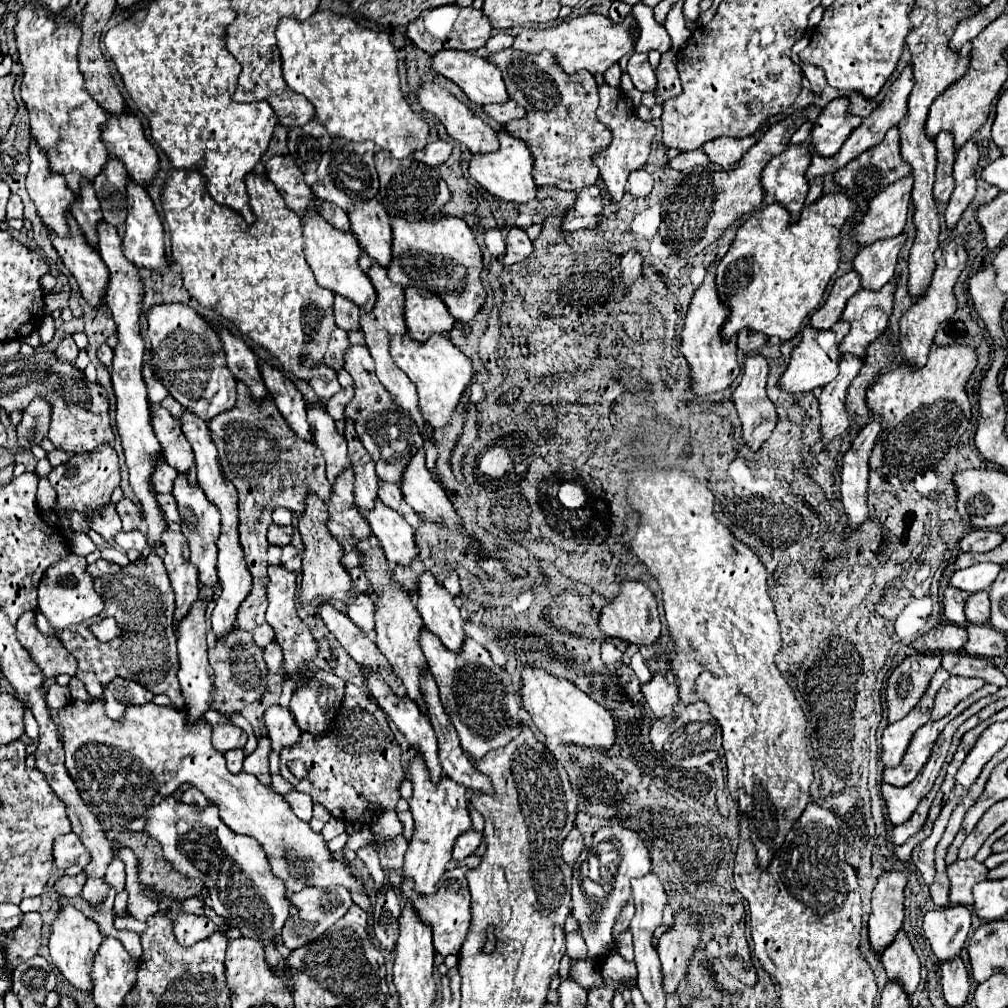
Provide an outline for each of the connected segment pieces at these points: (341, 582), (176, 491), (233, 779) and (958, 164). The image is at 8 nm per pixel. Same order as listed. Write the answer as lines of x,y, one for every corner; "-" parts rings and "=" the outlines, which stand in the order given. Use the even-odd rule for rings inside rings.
315,493
307,495
305,505
307,507
297,521
297,529
299,529
301,541
305,545
299,597
301,597
301,601
311,601
313,597
319,597
319,599
325,599
325,601
327,599
347,599
349,591
351,591
351,577
347,575
345,567
339,563
339,559
343,555
341,545
337,543
337,539
325,527
325,519
329,517
327,507
=
177,473
177,479
173,483
173,497
177,499
177,509
181,515
181,531
189,541
191,547
191,563
199,569
199,581
203,585
213,587
219,579
217,579
217,571
215,571
215,563
217,563
217,535
219,535
219,509
213,507
213,503
205,497
203,489
197,483
189,483
185,473
=
97,699
91,705
83,701
71,701
67,707
63,707
59,711
59,729
63,729
61,735
63,735
65,765
69,769
69,775
73,777
81,799
97,815
99,823
105,829
125,827
127,821
141,817
145,809
161,803
179,785
189,783
197,787
211,805
219,807
219,817
231,831
255,837
261,843
273,867
273,873
285,883
289,893
301,891
303,887
309,887
309,885
315,885
315,887
343,885
349,891
365,891
363,883
343,863
331,861
329,849
321,833
313,833
305,821
297,819
289,803
283,801
279,793
275,793
273,789
267,789
251,773
245,773
245,771
235,773
235,775
229,773
229,769
225,767
223,753
211,745
211,725
205,719
197,719
195,723
189,723
187,713
181,709
145,703
145,705
129,707
119,721
113,721
105,715
103,699
=
969,141
955,159
955,169
953,169
953,179
955,187
951,193
951,199
945,209
945,223
949,229
955,229
957,221
961,219
961,213
967,209
971,199
975,197
977,181
975,181
975,167
979,161
979,151
973,141

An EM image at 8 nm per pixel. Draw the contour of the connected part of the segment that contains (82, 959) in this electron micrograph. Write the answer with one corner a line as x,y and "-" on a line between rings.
65,905
57,911
57,919
51,925
51,935
49,935
49,953
51,961
57,965
57,969
67,977
71,985
77,989
85,991
91,995
93,985
89,983
89,959
97,953
97,945
101,945
103,935
97,929
97,923
91,919
85,919
83,913
79,913
73,905

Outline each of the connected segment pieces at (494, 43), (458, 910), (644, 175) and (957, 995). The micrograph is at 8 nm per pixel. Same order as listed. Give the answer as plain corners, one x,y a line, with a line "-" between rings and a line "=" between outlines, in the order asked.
499,31
499,33
495,33
493,37
489,37
489,41
485,43
485,55
483,57
489,57
489,55
493,55
493,53
497,53
497,51
503,51
503,49
507,49
507,47
511,47
513,45
513,37
509,35
509,33
503,33
503,31
=
457,867
451,871
445,871
445,875
441,877
439,883
447,883
447,885
439,885
437,893
433,897
421,897
417,893
413,893
413,889
409,887
409,879
403,879
397,893
405,893
413,899
413,905
417,907
417,913
421,915
421,919
425,919
425,923
431,925
433,929
433,941
435,941
435,951
441,953
443,957
447,955
459,955
461,945
469,933
471,927
471,895
467,889
467,879
465,879
465,867
=
637,169
629,175
627,191
633,197
647,197
651,193
651,189
653,189
653,177
645,169
=
953,957
941,965
941,987
949,1007
963,1007
969,995
969,975
961,957

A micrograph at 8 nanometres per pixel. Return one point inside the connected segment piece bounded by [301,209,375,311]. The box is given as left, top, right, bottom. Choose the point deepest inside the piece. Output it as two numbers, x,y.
332,254

